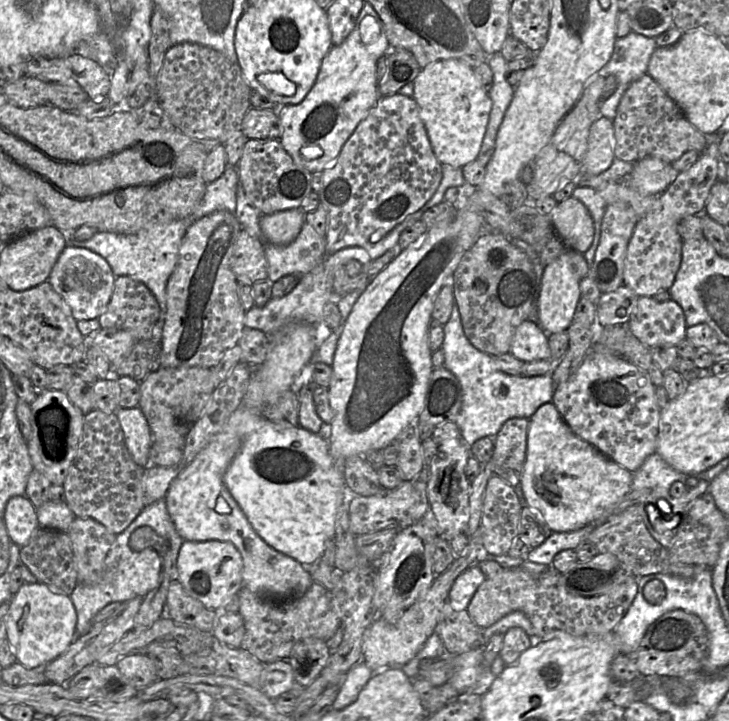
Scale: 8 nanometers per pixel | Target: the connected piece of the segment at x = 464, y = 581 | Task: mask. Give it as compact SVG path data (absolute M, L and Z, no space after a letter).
M472 565L463 571L449 590L448 603L454 610L467 610L478 587L486 579L478 565Z

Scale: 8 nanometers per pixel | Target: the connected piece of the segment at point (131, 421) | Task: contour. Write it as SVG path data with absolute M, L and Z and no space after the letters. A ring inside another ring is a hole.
M119 408L116 411L124 434L125 445L134 461L141 467L148 467L153 445L152 432L141 408Z

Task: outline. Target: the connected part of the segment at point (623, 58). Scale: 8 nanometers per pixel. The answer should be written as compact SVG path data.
M672 26L656 38L646 37L634 31L631 31L623 38L617 38L609 61L598 71L598 74L604 78L608 75L614 75L617 79L618 86L611 96L601 102L599 109L600 114L613 121L621 97L633 81L647 73L648 63L655 49L657 47L675 44L682 35L683 32L679 28Z

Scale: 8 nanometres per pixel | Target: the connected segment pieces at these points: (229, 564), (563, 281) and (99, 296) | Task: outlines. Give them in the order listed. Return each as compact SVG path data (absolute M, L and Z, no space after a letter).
M220 540L184 541L178 562L178 580L188 594L208 609L224 608L244 586L242 555L234 544Z
M556 259L543 271L539 295L538 325L546 334L566 331L574 320L580 280L567 260Z
M67 245L53 266L48 282L71 308L78 320L98 319L111 299L116 276L108 262L99 254L86 248Z

